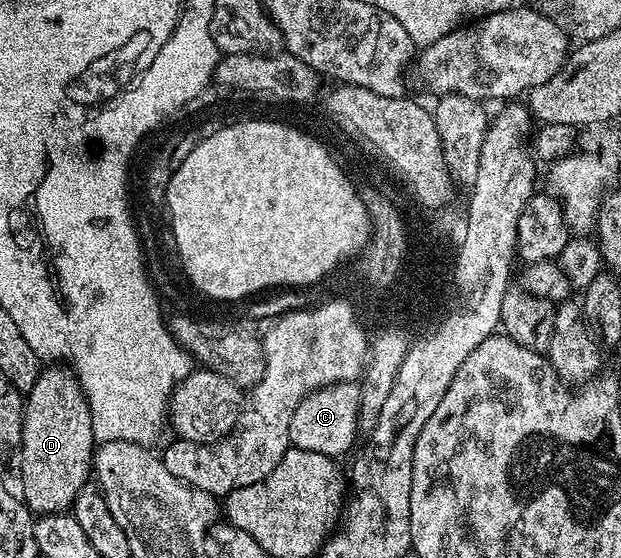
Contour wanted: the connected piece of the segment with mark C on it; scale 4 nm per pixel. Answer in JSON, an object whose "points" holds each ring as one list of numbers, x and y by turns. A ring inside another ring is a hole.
{"points":[[331,383,321,386,311,392,294,410,294,418,290,418,290,434,288,443,293,448,310,450,318,454,326,454,340,458,343,452,348,452,360,432,360,384]]}

